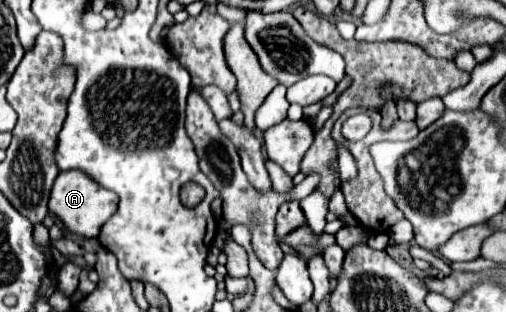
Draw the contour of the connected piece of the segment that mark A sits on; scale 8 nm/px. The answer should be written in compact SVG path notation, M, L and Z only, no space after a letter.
M60 171L58 179L54 181L54 187L52 187L48 207L50 207L50 213L56 215L66 225L66 229L70 229L72 233L78 233L86 239L94 239L94 237L98 237L102 225L116 211L118 195L114 191L104 189L102 185L98 185L94 179L90 179L82 171Z

